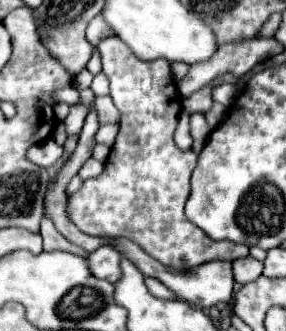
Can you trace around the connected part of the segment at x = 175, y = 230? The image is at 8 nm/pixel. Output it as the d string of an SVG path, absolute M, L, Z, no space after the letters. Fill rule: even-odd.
M118 36L102 40L98 52L102 70L110 81L110 95L122 112L122 120L102 176L86 180L84 186L70 196L68 214L72 222L90 236L124 236L136 242L154 260L176 270L190 270L212 260L232 262L244 258L248 246L226 240L216 242L184 214L184 204L190 194L190 176L196 168L198 154L192 150L182 152L172 140L182 112L182 96L170 74L170 64L166 60L138 60Z

